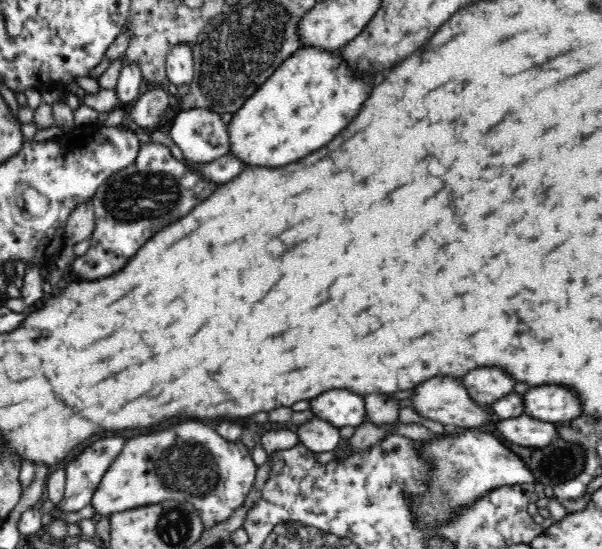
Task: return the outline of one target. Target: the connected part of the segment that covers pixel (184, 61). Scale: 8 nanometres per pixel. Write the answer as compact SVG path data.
M176 44L167 53L165 72L174 85L190 85L193 81L194 62L190 44Z

